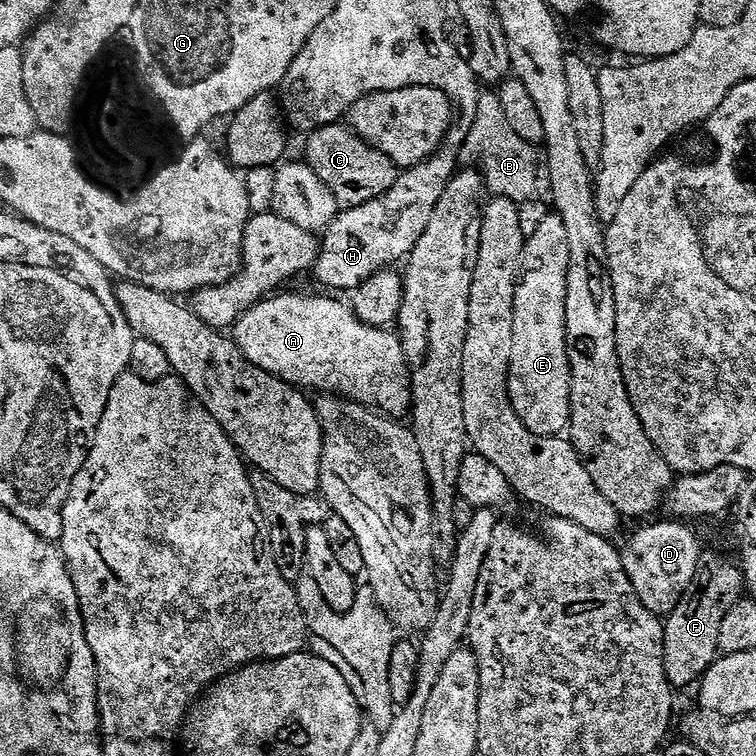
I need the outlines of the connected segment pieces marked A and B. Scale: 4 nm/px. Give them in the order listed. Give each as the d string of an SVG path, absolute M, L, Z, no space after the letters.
M273 294L260 303L254 305L250 310L246 310L234 325L234 343L246 359L254 366L266 370L272 376L277 376L279 380L285 380L301 390L313 388L316 394L327 394L330 396L343 396L347 399L354 400L358 404L364 404L368 408L374 408L384 413L386 416L393 418L404 418L409 415L412 406L412 377L408 374L408 359L404 356L404 344L401 342L399 335L388 328L375 328L369 324L360 321L356 313L352 311L347 303L340 300L331 300L328 296L280 296L284 294Z
M492 90L481 91L478 98L478 118L474 118L474 126L466 138L462 156L484 177L487 191L493 197L501 196L513 200L517 206L523 205L523 200L530 199L536 192L536 152L533 144L518 138L506 122L499 95Z

